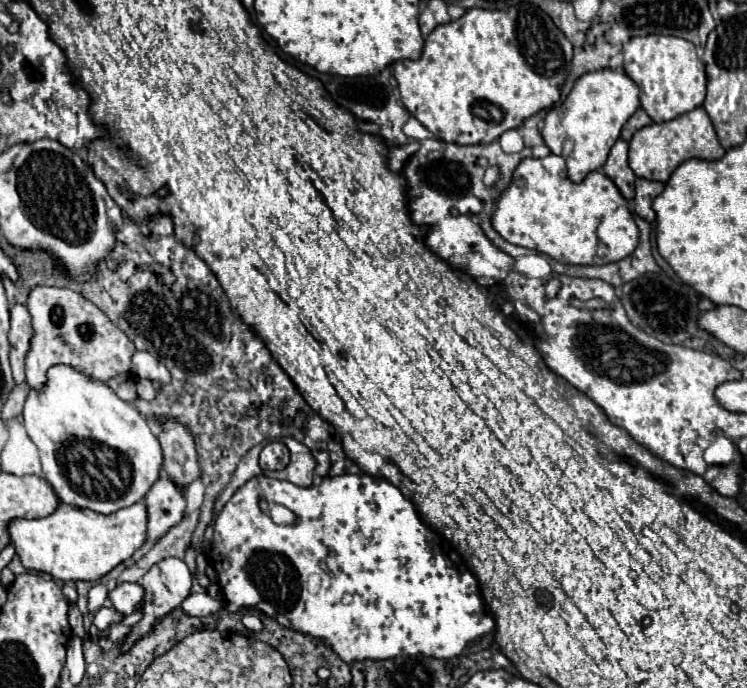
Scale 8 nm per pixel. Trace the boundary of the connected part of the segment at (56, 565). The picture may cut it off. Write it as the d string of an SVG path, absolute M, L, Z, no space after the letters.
M138 502L130 508L112 512L108 516L92 510L80 510L60 504L58 510L46 518L10 522L8 532L22 564L28 570L52 574L56 580L96 582L124 560L132 558L146 542L146 504Z

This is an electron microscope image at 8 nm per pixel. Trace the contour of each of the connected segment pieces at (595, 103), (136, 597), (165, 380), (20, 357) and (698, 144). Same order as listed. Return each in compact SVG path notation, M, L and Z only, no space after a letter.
M610 68L600 72L586 72L578 78L568 98L554 106L542 128L542 138L552 154L566 160L570 182L582 182L590 172L600 170L610 154L610 148L620 138L622 126L640 106L640 88L626 74Z
M122 582L108 592L108 600L122 614L132 614L134 610L138 610L142 606L142 598L144 598L142 586L128 582Z
M136 352L132 358L134 374L138 378L146 378L158 384L170 384L170 374L164 364L160 364L156 358L152 358L148 352Z
M16 304L10 310L10 364L12 364L12 372L14 372L14 380L16 384L24 382L24 370L26 370L26 354L30 350L30 342L34 336L32 330L32 318L28 314L28 310L22 304Z
M702 106L690 110L670 122L650 124L638 130L630 140L630 168L638 178L654 180L654 182L668 182L674 168L690 158L700 160L720 160L724 150L716 138L714 126Z

